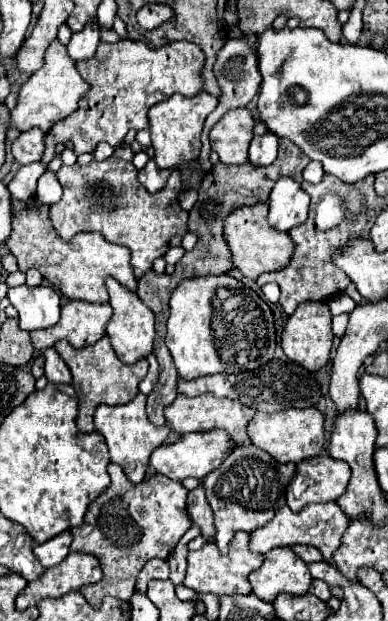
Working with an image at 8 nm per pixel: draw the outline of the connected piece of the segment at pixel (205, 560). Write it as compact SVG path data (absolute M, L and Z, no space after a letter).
M237 532L229 544L229 554L223 556L215 542L207 542L201 550L189 552L187 556L187 576L183 584L195 592L213 592L217 596L221 594L251 594L249 584L249 572L257 570L265 562L263 554L257 554L249 548L249 534Z

